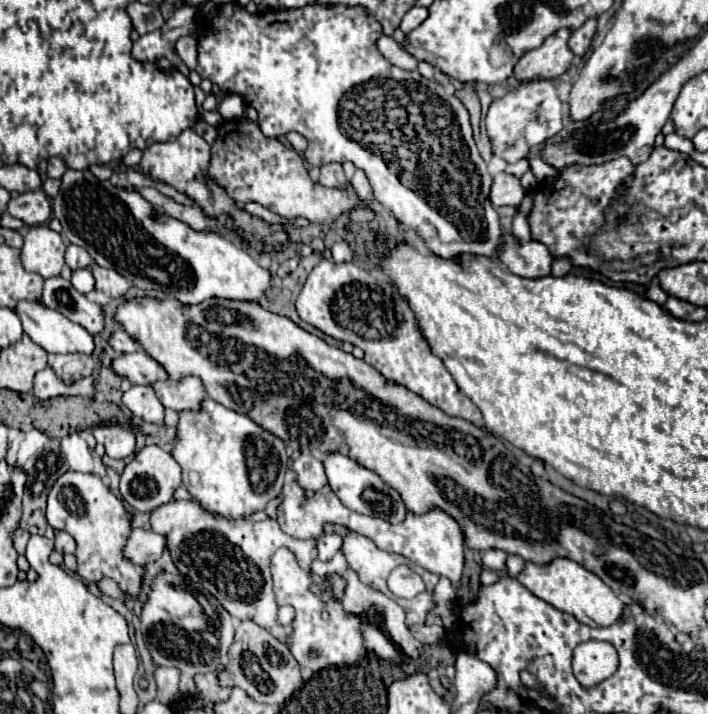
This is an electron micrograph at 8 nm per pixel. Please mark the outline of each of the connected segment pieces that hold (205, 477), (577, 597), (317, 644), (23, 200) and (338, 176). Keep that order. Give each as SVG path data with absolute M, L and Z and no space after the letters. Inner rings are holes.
M207 398L197 412L179 414L179 432L173 458L183 468L183 486L213 516L247 518L281 494L287 468L287 452L281 438L239 414Z
M557 558L547 566L537 566L527 562L525 570L517 576L517 580L531 590L535 596L539 596L541 600L549 602L551 606L573 614L581 624L587 626L611 626L613 622L621 620L621 614L625 612L625 602L593 572L585 570L581 564L567 560L567 558Z
M279 548L271 560L271 574L273 574L273 586L275 586L275 596L277 602L291 604L297 614L293 618L293 636L289 640L289 650L297 658L297 662L303 668L311 670L321 670L327 666L341 666L341 664L355 664L365 656L365 646L363 646L363 636L359 630L359 618L357 616L347 616L343 606L331 598L329 606L321 602L313 592L309 592L309 586L319 582L315 574L307 574L305 570L299 568L293 552L289 548ZM321 612L329 612L329 620L325 622L321 618ZM309 652L315 652L315 656L309 656Z
M33 190L11 198L7 204L7 212L27 226L37 226L45 224L51 218L51 204L43 190Z
M329 162L319 168L319 184L323 186L345 186L347 178L343 174L343 168L339 162Z

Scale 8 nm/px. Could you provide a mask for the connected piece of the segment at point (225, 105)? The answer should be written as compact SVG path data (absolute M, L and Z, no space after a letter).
M227 94L225 100L217 106L217 112L219 112L225 120L237 120L237 118L241 118L243 110L245 110L243 98L237 96L237 94Z

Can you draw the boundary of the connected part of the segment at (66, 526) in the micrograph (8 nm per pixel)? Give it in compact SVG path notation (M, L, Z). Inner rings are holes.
M65 472L57 478L53 484L49 498L47 498L47 522L55 530L69 532L77 542L77 574L83 580L101 580L101 578L113 578L121 586L121 590L129 596L139 594L143 568L131 564L123 558L121 550L131 534L131 516L125 510L123 502L109 492L109 488L101 482L95 474L83 474L83 472Z

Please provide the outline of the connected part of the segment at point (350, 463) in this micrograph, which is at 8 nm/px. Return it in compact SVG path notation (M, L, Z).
M327 454L325 458L325 472L329 478L329 486L331 490L337 494L337 498L351 510L365 514L365 516L373 516L373 518L385 518L387 522L401 522L407 514L407 508L401 500L401 496L393 490L393 488L385 488L385 482L371 470L361 468L355 460L351 460L349 456L343 454Z

